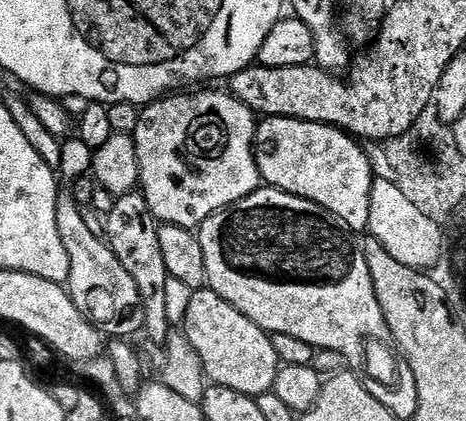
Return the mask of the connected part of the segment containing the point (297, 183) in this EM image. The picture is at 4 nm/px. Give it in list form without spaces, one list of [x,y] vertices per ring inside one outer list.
[[[267,117],[264,118],[255,129],[255,160],[257,161],[260,180],[262,180],[266,186],[276,187],[285,193],[293,193],[297,197],[305,197],[305,201],[313,201],[317,205],[321,205],[321,209],[325,209],[330,215],[337,217],[344,228],[351,233],[354,233],[353,231],[366,232],[371,226],[369,213],[371,212],[371,193],[373,190],[371,175],[373,179],[373,169],[371,173],[371,159],[358,146],[362,147],[352,136],[348,135],[346,131],[338,127],[331,127],[327,123],[310,123],[304,119],[277,119],[274,117]]]

